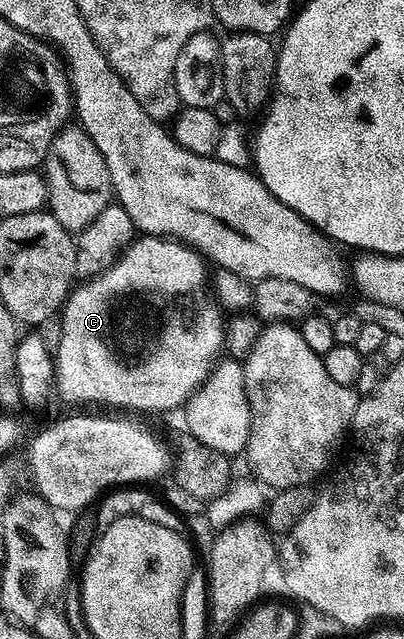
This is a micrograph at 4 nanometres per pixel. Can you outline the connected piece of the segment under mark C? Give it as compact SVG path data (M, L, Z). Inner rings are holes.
M139 236L131 245L119 255L111 266L92 278L80 281L67 296L63 309L58 315L59 343L54 343L53 357L55 360L55 389L63 402L68 402L68 407L83 408L86 402L92 402L95 408L110 408L115 412L131 412L127 410L140 410L143 414L163 414L166 410L178 411L186 403L191 394L199 387L211 373L213 367L220 361L224 353L224 327L225 310L217 301L212 287L209 285L208 263L198 250L190 247L185 242L180 242L170 236Z

